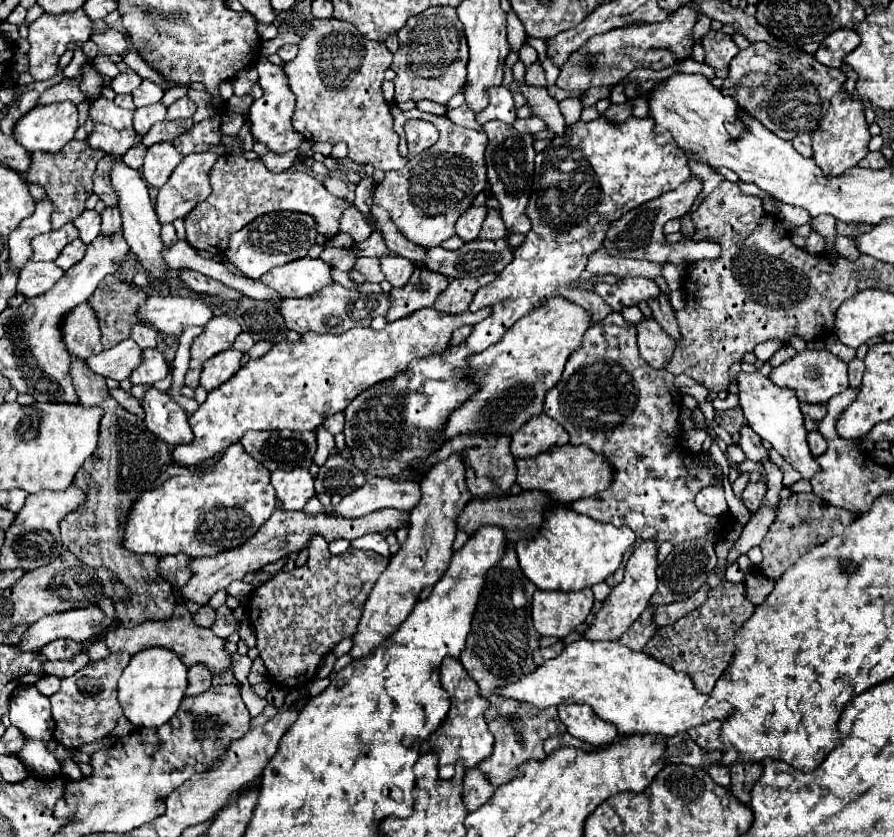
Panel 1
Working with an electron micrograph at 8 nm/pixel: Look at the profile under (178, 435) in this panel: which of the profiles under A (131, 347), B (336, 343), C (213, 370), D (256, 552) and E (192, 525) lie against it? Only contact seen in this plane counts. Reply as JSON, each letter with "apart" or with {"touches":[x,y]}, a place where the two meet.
{"A":"apart","B":{"touches":[192,434]},"C":"apart","D":"apart","E":"apart"}

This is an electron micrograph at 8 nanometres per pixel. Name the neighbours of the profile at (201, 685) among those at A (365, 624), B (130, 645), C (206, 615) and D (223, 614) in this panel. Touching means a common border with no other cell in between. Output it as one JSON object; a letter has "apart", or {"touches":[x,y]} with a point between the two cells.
{"A":"apart","B":{"touches":[205,665]},"C":"apart","D":"apart"}

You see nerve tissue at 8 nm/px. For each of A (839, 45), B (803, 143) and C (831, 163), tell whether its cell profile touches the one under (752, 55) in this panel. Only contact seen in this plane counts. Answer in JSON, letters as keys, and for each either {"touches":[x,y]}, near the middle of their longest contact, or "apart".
{"A":{"touches":[825,64]},"B":{"touches":[801,134]},"C":{"touches":[827,109]}}

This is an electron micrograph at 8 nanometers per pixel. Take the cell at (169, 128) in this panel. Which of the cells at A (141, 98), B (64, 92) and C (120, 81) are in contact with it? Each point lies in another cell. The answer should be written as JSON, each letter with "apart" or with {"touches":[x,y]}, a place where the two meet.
{"A":"apart","B":"apart","C":"apart"}

